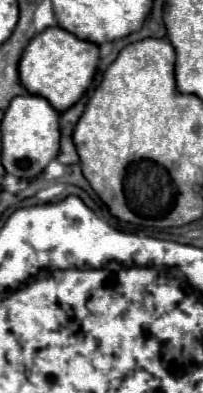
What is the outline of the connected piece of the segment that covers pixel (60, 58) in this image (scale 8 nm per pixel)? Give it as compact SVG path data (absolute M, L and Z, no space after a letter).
M49 27L43 33L35 35L33 41L25 47L23 57L19 61L19 79L31 95L47 99L53 109L63 113L83 97L83 93L93 81L97 63L99 47L95 43L77 39L63 27Z

